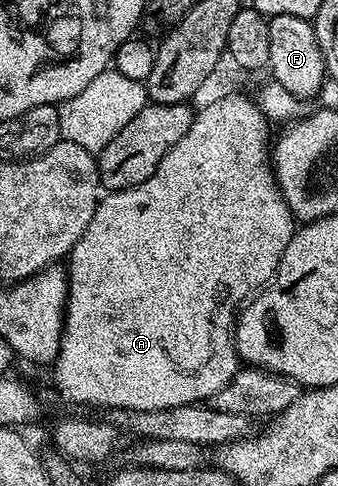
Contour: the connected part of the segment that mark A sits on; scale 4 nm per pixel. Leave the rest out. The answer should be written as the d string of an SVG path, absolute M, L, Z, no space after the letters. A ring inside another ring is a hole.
M230 94L227 98L218 98L215 102L210 102L201 111L195 113L192 120L192 128L188 128L188 132L184 132L184 137L176 144L172 144L172 148L164 156L164 160L160 160L160 164L156 164L156 172L152 172L152 176L148 176L146 182L142 182L138 186L133 186L127 190L116 190L107 193L105 197L99 201L96 212L92 212L92 220L88 220L88 228L84 228L84 236L80 236L80 240L76 240L76 244L72 247L68 255L68 296L66 297L66 319L64 320L64 328L62 329L62 339L60 340L60 352L54 357L52 369L54 369L54 382L58 385L58 390L70 402L75 402L78 406L103 406L107 412L115 410L135 410L136 412L152 412L153 410L167 410L168 408L180 408L181 406L192 406L195 404L205 403L216 392L220 392L220 388L224 388L230 383L239 372L240 359L238 357L238 349L234 347L234 324L236 315L239 313L240 307L255 292L261 291L278 273L278 265L284 256L284 248L288 248L288 244L292 240L296 229L296 219L291 214L290 209L286 206L286 201L282 198L282 193L278 187L278 181L274 179L274 171L272 169L272 130L270 134L271 123L268 121L267 115L264 113L263 107L259 106L257 101L245 98L242 94Z

